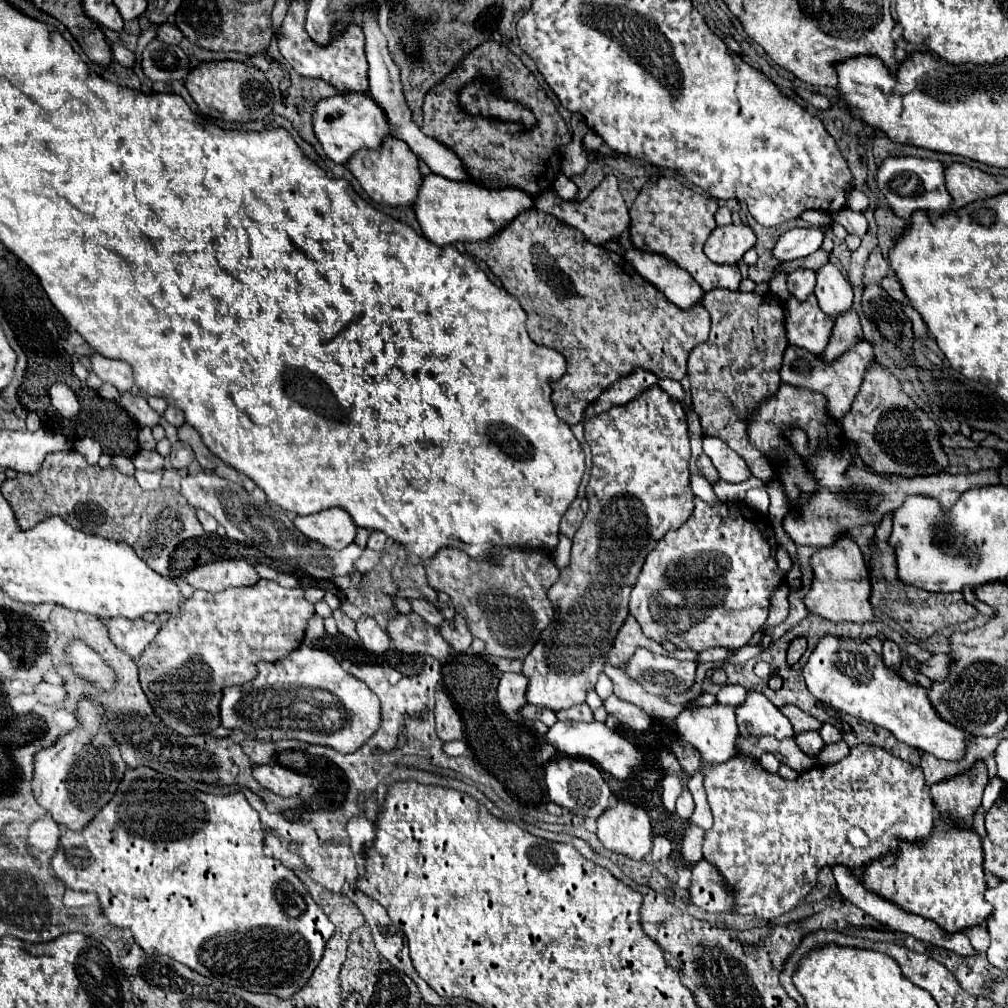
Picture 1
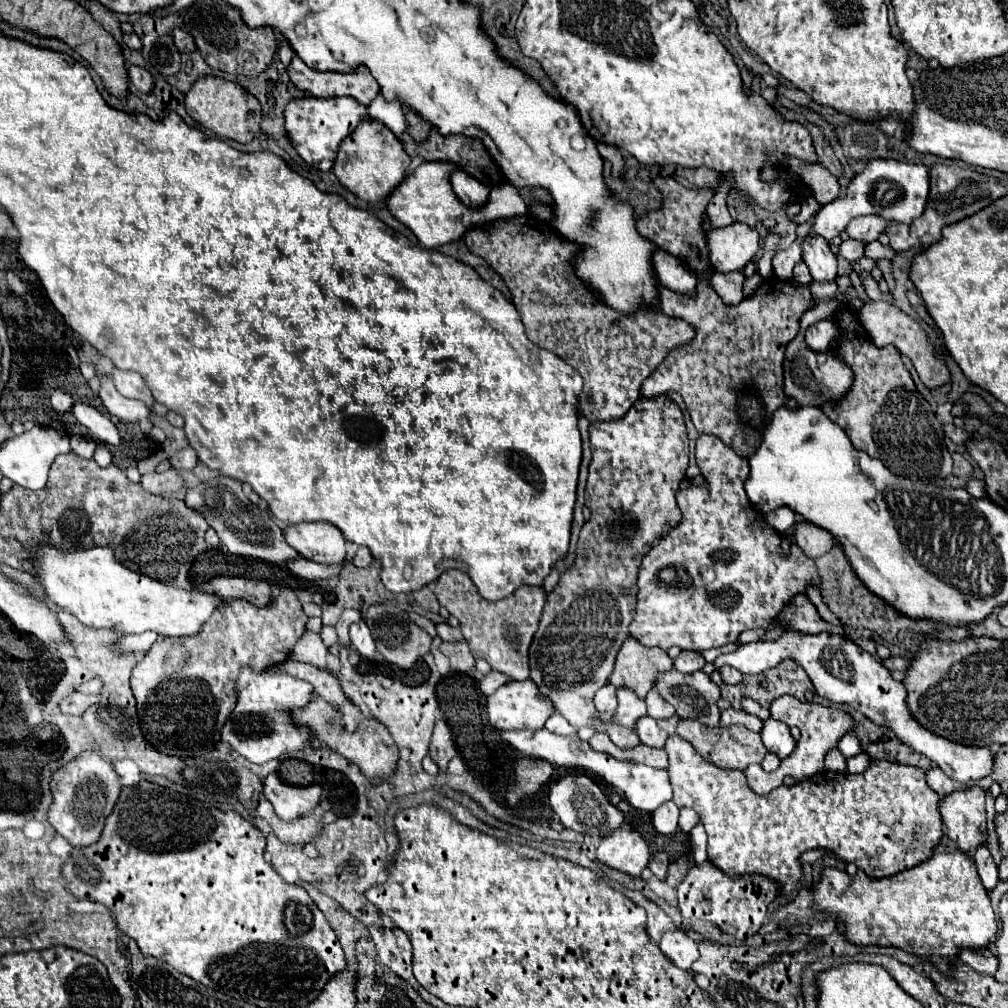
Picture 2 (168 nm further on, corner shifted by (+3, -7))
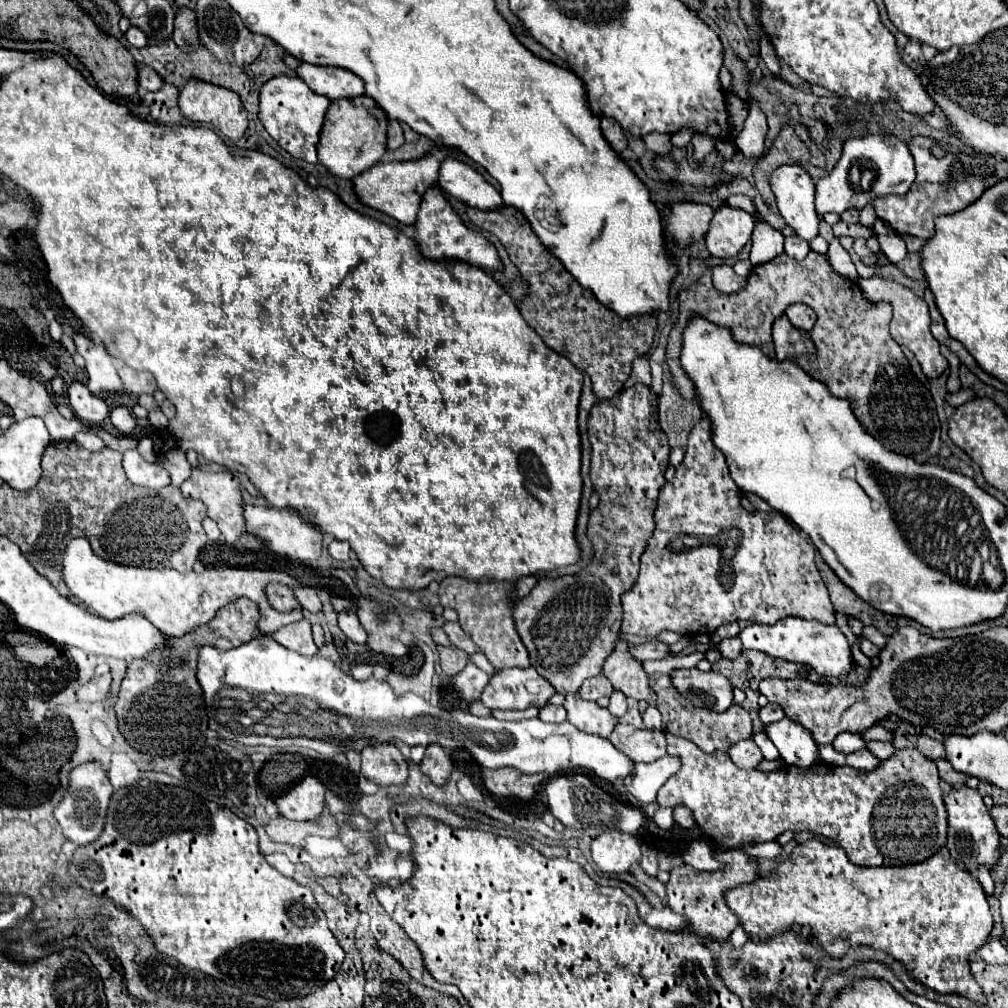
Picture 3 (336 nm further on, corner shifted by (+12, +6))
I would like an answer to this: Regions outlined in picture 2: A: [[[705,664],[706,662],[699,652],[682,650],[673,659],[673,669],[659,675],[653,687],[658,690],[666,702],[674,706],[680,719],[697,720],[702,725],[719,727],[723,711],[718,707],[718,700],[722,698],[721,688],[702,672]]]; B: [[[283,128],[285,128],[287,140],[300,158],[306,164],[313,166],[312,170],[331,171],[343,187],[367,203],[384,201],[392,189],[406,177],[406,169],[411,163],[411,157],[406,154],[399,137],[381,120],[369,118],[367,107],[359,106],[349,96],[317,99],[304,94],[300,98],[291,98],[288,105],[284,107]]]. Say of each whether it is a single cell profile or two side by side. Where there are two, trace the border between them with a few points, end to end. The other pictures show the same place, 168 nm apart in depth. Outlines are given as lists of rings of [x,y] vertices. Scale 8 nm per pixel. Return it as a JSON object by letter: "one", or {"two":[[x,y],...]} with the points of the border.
{"A":{"two":[[673,670],[683,673],[701,671]]},"B":{"two":[[368,117],[362,119],[337,146],[331,170]]}}

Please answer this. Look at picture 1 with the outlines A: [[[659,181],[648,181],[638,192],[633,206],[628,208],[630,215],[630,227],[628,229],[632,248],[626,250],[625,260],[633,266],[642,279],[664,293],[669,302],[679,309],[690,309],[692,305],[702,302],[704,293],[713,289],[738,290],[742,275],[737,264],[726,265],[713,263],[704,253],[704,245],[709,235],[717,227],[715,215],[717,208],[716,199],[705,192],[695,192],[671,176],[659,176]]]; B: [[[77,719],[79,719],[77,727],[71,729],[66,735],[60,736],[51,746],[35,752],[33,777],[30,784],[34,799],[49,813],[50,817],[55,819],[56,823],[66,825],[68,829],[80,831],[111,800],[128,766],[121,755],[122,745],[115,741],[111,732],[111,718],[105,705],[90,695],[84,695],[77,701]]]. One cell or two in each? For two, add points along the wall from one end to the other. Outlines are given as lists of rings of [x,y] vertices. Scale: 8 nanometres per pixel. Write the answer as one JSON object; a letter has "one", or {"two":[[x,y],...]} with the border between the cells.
{"A":{"two":[[632,248],[654,252],[669,258],[680,266],[704,292]]},"B":"one"}

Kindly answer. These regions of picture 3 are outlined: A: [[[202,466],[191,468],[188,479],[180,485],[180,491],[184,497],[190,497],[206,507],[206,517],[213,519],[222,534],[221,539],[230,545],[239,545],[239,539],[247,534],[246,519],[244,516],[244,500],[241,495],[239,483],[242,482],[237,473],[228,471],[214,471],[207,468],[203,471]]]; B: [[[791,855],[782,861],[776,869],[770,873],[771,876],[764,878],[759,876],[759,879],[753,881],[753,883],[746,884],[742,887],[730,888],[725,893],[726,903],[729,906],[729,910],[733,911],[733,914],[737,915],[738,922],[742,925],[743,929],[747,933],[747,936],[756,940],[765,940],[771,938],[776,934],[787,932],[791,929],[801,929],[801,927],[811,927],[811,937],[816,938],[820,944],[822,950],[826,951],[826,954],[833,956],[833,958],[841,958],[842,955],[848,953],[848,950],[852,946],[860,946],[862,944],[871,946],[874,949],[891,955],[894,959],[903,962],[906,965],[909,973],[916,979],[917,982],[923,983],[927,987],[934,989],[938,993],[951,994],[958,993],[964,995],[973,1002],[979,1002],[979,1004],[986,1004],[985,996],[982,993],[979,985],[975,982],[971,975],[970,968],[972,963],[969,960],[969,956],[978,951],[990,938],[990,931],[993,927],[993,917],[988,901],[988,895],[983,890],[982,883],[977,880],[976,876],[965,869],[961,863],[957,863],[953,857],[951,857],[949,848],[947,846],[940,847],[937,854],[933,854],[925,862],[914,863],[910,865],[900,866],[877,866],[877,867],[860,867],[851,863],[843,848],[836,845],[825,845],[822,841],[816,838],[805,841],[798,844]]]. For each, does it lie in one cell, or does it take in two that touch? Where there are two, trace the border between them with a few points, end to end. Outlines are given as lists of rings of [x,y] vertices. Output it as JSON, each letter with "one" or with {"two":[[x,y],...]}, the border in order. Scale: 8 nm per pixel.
{"A":"one","B":"one"}

